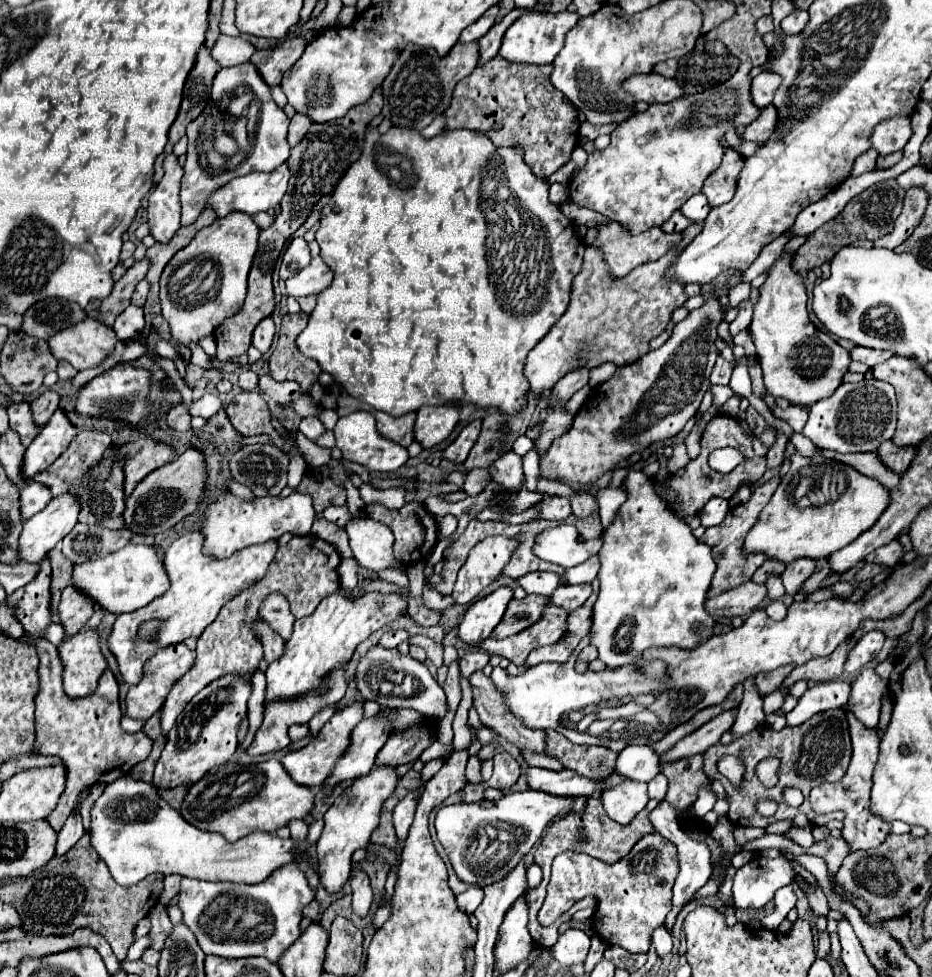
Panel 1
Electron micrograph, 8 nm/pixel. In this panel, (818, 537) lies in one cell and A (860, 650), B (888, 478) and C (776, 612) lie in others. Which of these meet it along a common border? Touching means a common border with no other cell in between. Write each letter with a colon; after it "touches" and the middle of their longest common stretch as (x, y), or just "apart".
A: apart
B: touches (861, 473)
C: apart

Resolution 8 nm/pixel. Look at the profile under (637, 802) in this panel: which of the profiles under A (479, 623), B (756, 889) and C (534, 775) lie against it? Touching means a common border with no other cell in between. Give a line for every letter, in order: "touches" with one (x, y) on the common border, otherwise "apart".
A: apart
B: apart
C: touches (613, 785)

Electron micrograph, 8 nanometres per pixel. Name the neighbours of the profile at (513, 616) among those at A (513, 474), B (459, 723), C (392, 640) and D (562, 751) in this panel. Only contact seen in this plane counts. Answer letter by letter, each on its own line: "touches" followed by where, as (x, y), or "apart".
A: apart
B: apart
C: apart
D: apart

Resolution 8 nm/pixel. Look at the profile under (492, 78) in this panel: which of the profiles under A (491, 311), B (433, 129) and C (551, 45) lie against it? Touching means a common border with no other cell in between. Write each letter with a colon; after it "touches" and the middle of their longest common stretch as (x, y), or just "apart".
A: touches (499, 147)
B: touches (445, 121)
C: touches (522, 64)

